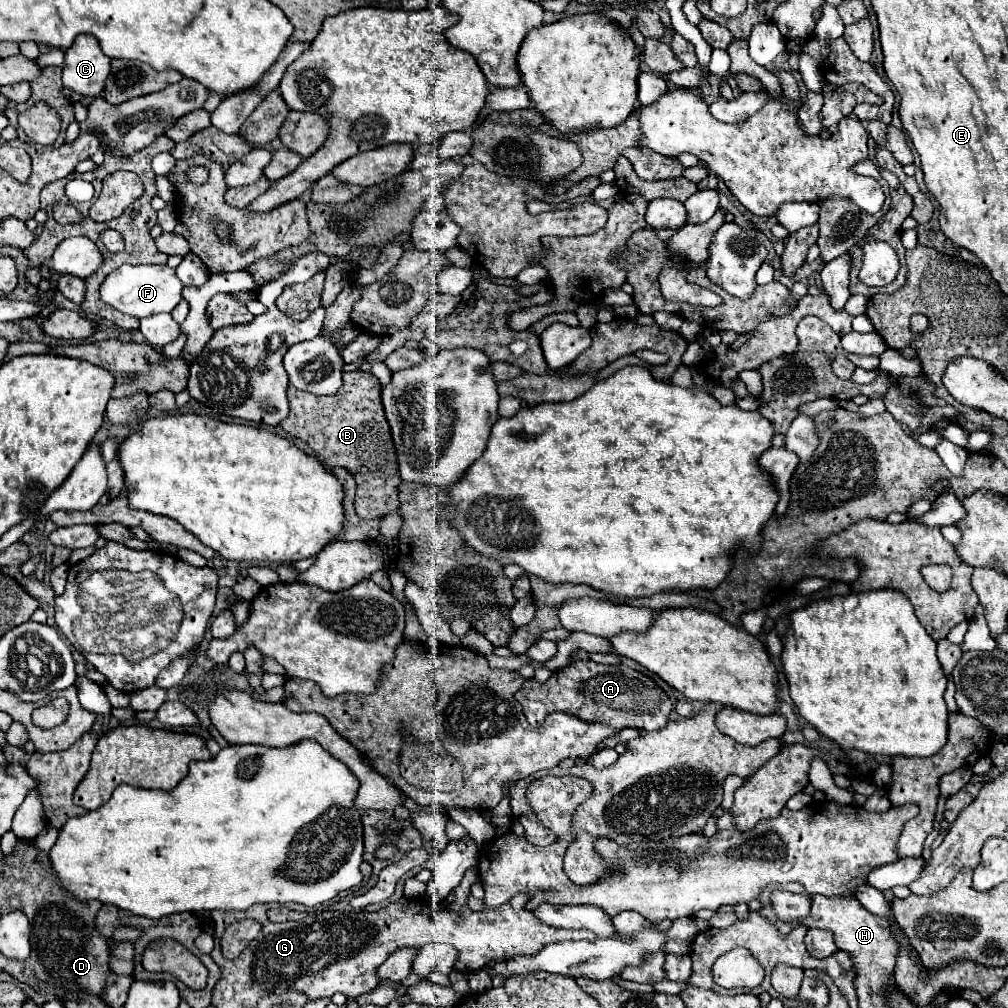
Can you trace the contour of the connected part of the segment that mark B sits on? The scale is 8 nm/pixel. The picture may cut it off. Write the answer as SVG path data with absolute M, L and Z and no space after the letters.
M362 370L344 372L344 384L332 396L314 396L310 392L300 392L294 386L288 386L290 414L280 424L288 434L304 440L326 466L332 466L332 468L342 466L354 474L356 484L358 484L358 492L356 492L356 500L354 500L356 512L360 518L368 518L368 520L382 518L382 516L398 510L398 484L402 482L400 472L398 472L394 440L392 440L390 426L384 416L384 408L382 408L382 400L380 400L380 388L382 388L382 384L378 382L378 378L372 376L370 372L362 372Z

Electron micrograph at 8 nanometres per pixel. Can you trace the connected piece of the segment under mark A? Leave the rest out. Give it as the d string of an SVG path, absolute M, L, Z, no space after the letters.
M582 660L556 670L544 684L538 684L536 680L526 680L516 698L522 704L530 726L540 726L544 722L544 716L552 712L566 712L584 722L608 724L616 730L660 730L668 724L668 716L672 712L670 698L650 676L626 664L604 666Z

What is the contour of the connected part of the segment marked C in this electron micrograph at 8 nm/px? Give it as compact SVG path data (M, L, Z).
M80 34L70 50L66 50L62 84L84 98L94 98L102 94L108 74L110 58L102 54L98 40L94 36Z

